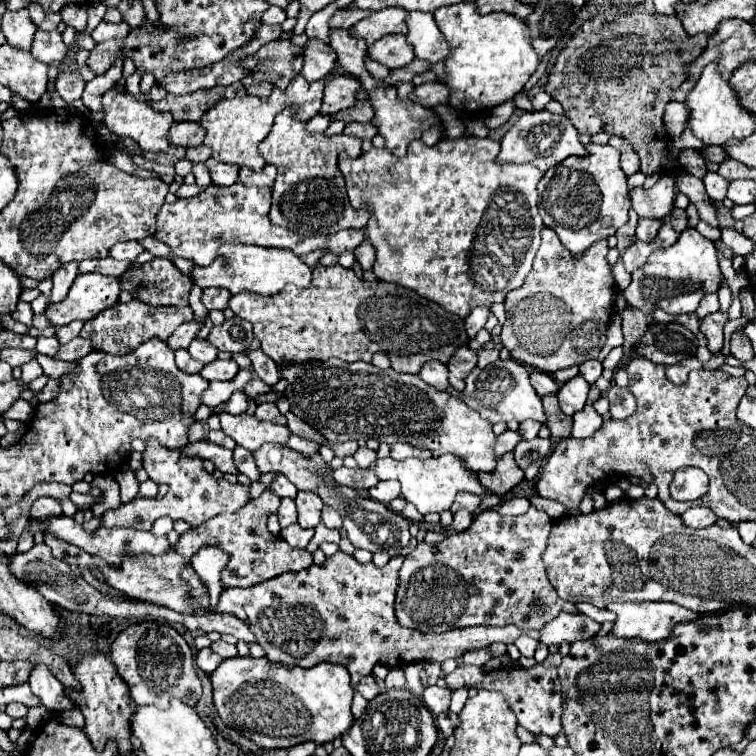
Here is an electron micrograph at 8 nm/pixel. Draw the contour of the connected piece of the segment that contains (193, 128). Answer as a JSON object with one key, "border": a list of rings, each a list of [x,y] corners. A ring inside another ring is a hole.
{"border":[[[174,122],[170,130],[170,144],[198,146],[204,140],[204,128],[198,122]]]}

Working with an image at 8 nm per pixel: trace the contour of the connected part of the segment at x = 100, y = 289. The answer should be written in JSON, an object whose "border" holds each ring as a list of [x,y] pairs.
{"border":[[[78,274],[68,296],[58,304],[48,304],[46,318],[54,326],[66,326],[72,320],[90,320],[102,310],[114,306],[120,298],[120,280],[104,274]]]}

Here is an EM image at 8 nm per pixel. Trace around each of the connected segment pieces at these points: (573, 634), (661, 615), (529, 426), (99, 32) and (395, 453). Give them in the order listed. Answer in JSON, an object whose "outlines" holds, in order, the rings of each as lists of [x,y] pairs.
{"outlines":[[[[558,614],[552,622],[542,626],[540,630],[540,642],[546,646],[562,644],[562,642],[576,642],[576,640],[588,640],[600,630],[600,624],[590,620],[584,614]]],[[[622,602],[608,604],[606,608],[616,614],[612,634],[648,642],[664,640],[676,622],[694,620],[698,616],[698,612],[672,602]]],[[[526,420],[526,422],[522,422],[520,424],[520,434],[522,434],[522,438],[524,440],[532,440],[532,438],[536,438],[538,436],[538,432],[540,432],[540,428],[542,428],[542,424],[540,422],[536,422],[536,420]]],[[[100,22],[94,32],[92,32],[92,38],[94,42],[104,42],[104,40],[110,40],[110,38],[124,38],[124,34],[130,32],[130,26],[126,22],[120,22],[120,24],[106,24],[106,22]]],[[[398,442],[398,444],[392,444],[390,446],[390,456],[394,458],[394,460],[406,460],[406,458],[430,458],[430,452],[428,450],[420,450],[420,448],[416,448],[416,446],[408,446],[408,444],[402,444],[402,442]]]]}

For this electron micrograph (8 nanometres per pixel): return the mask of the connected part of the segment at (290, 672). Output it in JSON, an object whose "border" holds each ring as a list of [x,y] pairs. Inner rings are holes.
{"border":[[[236,656],[224,660],[210,674],[210,680],[214,686],[214,706],[224,724],[238,730],[242,736],[254,740],[262,748],[292,748],[308,740],[326,744],[338,736],[344,736],[354,722],[350,710],[354,688],[350,684],[350,674],[348,670],[344,670],[344,666],[318,664],[314,668],[296,668],[296,666],[274,664],[268,658]]]}

